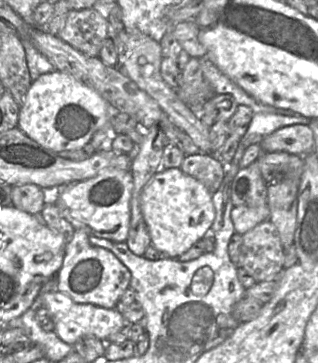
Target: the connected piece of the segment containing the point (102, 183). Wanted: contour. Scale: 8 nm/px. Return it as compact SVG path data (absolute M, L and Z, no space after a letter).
M106 169L94 177L59 188L56 202L61 214L75 230L82 229L96 237L124 242L131 219L130 199L133 187L130 170Z

